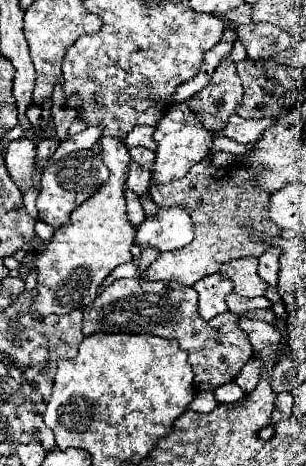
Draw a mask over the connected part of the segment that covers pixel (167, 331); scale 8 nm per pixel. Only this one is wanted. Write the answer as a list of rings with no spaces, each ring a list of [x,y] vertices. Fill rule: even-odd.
[[[140,277],[118,279],[106,287],[96,301],[84,309],[84,335],[92,333],[152,333],[158,337],[178,339],[188,351],[188,361],[194,369],[194,387],[198,391],[214,391],[218,385],[236,379],[240,369],[252,357],[252,345],[240,331],[236,315],[224,313],[212,321],[204,321],[198,313],[198,295],[192,287],[176,281],[146,281]],[[144,283],[148,283],[148,293]]]

